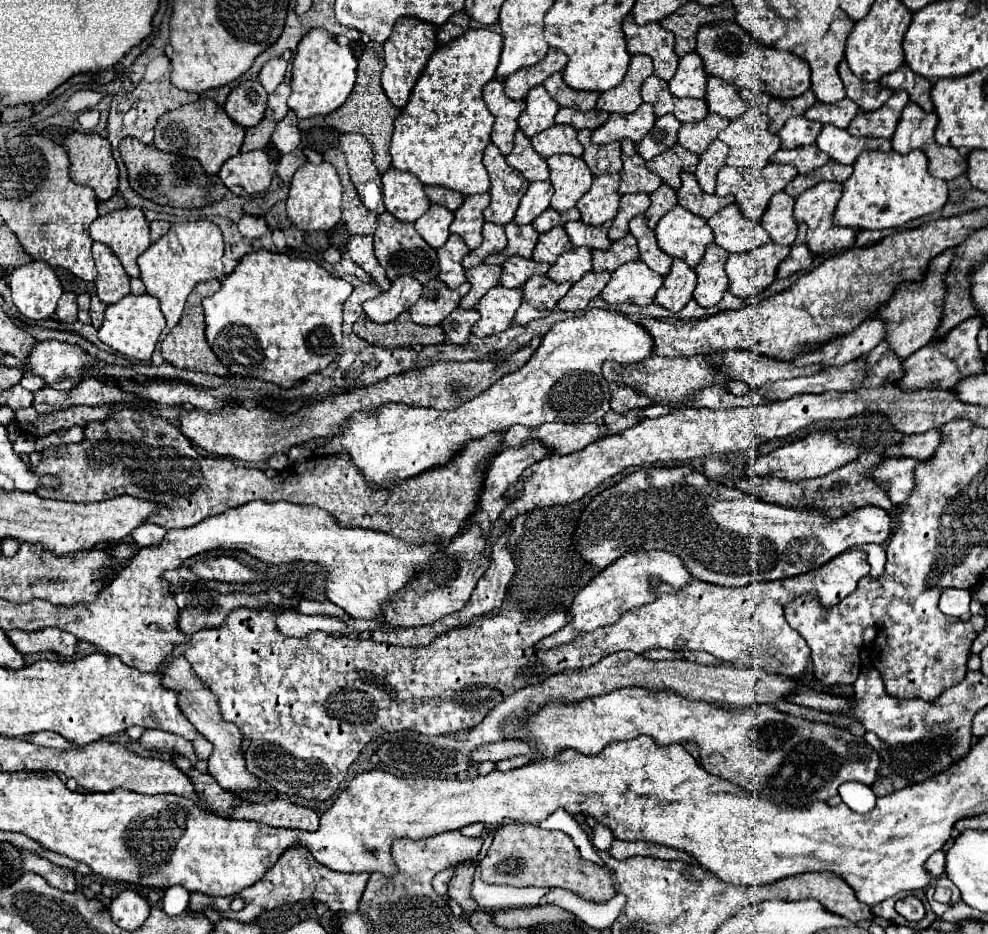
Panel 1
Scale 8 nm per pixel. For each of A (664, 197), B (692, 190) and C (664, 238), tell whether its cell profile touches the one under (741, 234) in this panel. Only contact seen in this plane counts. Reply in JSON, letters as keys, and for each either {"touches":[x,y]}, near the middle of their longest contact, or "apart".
{"A":"apart","B":{"touches":[720,210]},"C":{"touches":[710,229]}}

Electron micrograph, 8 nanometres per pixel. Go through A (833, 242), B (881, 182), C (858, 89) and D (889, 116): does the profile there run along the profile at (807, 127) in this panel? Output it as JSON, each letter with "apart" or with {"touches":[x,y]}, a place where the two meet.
{"A":"apart","B":"apart","C":"apart","D":"apart"}

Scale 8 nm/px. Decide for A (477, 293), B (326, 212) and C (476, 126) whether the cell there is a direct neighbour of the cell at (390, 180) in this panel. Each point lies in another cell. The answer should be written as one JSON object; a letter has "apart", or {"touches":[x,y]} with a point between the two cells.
{"A":"apart","B":"apart","C":{"touches":[410,173]}}

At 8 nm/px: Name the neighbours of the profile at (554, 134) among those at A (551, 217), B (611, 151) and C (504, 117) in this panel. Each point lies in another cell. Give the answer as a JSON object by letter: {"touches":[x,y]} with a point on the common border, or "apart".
{"A":"apart","B":{"touches":[580,143]},"C":"apart"}

